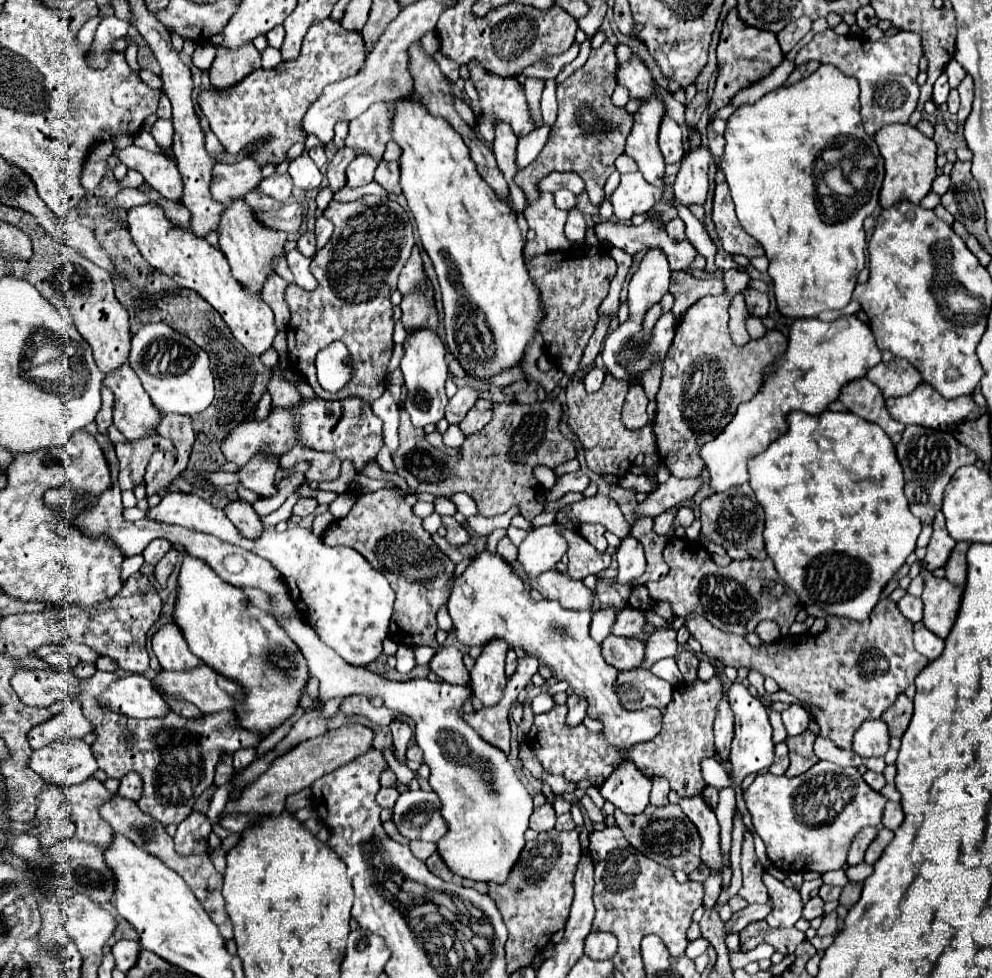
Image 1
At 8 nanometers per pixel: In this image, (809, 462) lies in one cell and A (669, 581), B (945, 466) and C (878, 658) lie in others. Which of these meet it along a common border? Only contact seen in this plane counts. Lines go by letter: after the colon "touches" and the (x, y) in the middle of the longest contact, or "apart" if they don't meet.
A: touches (785, 582)
B: touches (906, 496)
C: touches (858, 620)

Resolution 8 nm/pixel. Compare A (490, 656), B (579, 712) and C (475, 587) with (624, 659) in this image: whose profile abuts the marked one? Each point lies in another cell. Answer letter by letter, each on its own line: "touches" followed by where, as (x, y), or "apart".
A: apart
B: apart
C: touches (606, 660)

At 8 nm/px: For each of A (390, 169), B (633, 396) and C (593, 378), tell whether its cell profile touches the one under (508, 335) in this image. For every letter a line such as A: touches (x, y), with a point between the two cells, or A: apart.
A: touches (399, 177)
B: apart
C: apart

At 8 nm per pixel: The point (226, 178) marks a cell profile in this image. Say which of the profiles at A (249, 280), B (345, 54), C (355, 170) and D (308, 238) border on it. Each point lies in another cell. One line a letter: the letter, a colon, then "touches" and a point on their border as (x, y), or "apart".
A: touches (232, 199)
B: touches (253, 160)
C: apart
D: apart

